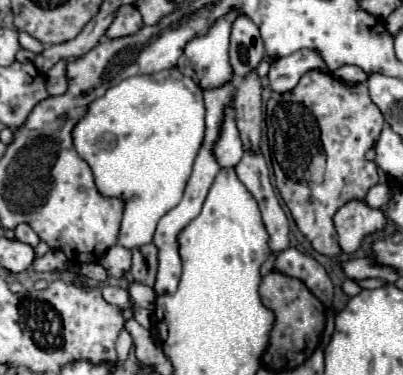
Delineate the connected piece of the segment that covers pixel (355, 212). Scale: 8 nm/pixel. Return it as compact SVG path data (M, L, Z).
M350 200L336 212L334 226L342 252L352 254L368 234L386 228L386 214L380 208L370 208L364 200Z

